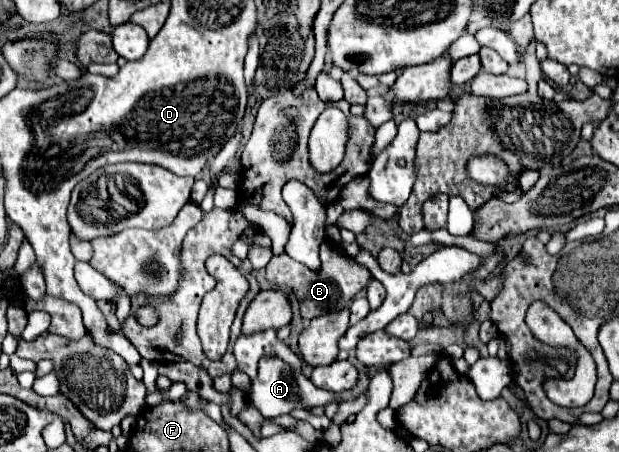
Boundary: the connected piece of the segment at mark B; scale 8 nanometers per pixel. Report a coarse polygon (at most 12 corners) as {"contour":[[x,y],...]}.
{"contour":[[329,239],[321,269],[285,251],[267,267],[267,281],[287,287],[301,317],[347,309],[371,273]]}

